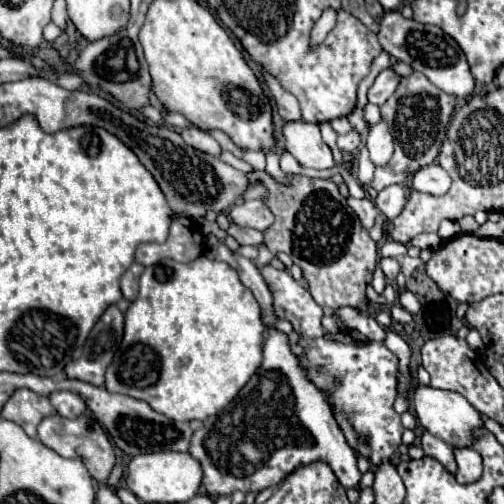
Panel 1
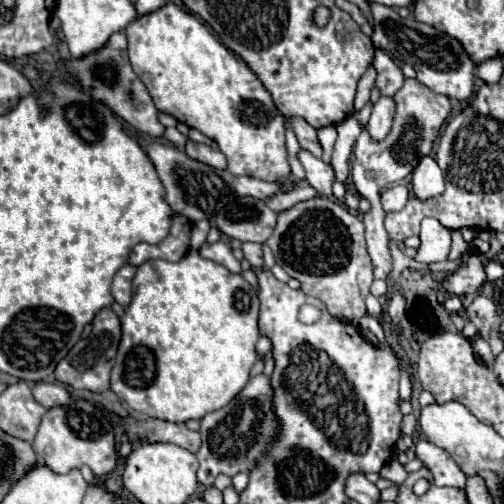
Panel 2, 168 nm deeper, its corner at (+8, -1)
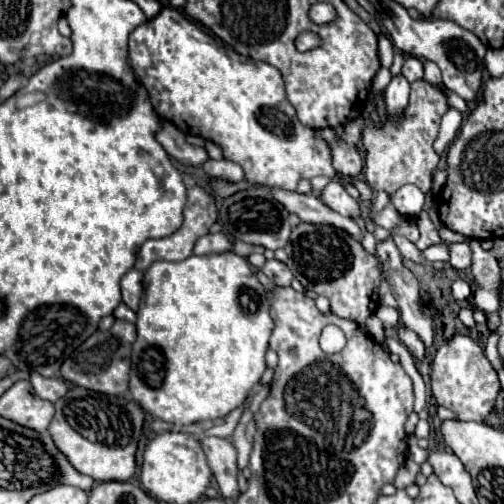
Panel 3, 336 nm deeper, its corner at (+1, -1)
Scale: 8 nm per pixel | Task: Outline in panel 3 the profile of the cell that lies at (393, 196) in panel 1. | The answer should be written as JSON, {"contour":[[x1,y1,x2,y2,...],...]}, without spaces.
{"contour":[[405,184,391,196,391,202,403,216,415,218,415,216,419,216,421,208,423,208,425,194,415,184]]}

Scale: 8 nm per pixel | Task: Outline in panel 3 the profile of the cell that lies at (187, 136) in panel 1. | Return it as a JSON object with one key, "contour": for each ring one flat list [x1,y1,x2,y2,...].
{"contour":[[209,160,205,166,203,166,205,174,209,178,221,178,221,180,227,180,231,184,237,184,237,182,243,182,245,180,245,172,239,164,235,162,229,162,229,160]]}

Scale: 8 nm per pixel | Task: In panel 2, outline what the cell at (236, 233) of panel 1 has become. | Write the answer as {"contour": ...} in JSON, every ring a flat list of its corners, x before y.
{"contour":[[242,242,242,252,244,252,244,258,252,264,252,268,256,270,262,268,262,244]]}

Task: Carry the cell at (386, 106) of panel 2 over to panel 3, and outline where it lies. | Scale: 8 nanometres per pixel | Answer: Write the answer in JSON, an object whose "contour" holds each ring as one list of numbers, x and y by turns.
{"contour":[[393,76,391,84,385,88,385,106,387,112,393,116,401,116,403,108,407,106,409,100,409,82,405,76]]}

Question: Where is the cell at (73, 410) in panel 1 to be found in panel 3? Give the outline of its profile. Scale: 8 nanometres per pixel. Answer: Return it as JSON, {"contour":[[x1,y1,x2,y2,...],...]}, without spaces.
{"contour":[[37,372,31,374,31,384,37,396,43,396,43,400,59,400,59,396,63,396,63,392,67,392,67,384,63,378,45,378,39,376]]}

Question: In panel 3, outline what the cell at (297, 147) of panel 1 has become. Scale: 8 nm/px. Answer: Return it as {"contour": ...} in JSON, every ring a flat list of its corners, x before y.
{"contour":[[331,182,323,192,321,192,321,200,331,208,335,210,337,214,341,216,347,216,351,220,355,220,357,216,361,216,361,210,359,210,359,202,353,200,345,188,337,182]]}

